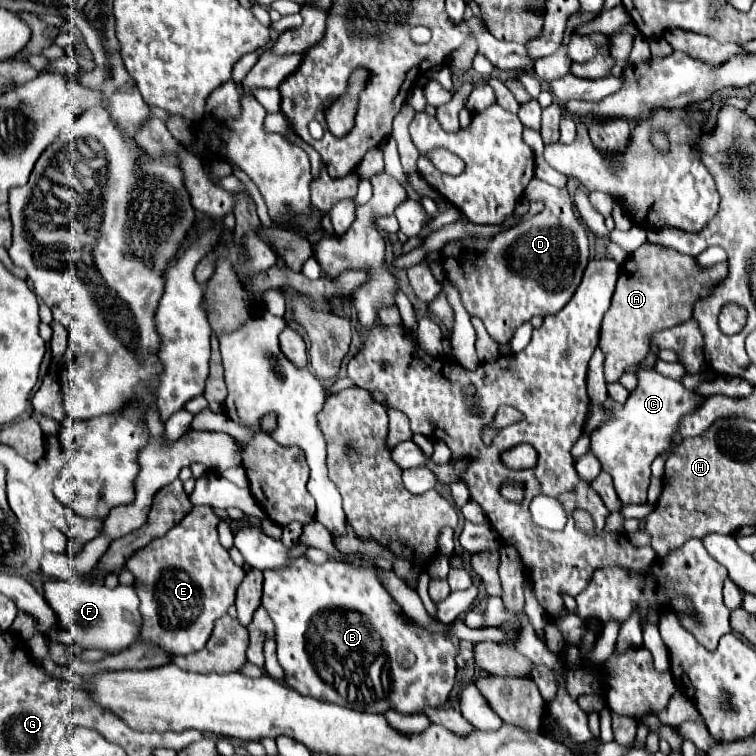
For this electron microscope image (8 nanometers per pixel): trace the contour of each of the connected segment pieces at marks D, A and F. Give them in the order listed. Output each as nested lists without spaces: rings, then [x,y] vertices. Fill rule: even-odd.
[[[532,178],[526,188],[526,198],[542,200],[544,210],[494,238],[454,240],[442,248],[446,280],[460,292],[468,314],[480,318],[498,344],[508,344],[516,328],[530,318],[544,318],[562,310],[578,288],[590,260],[588,236],[574,216],[568,190]]]
[[[642,244],[620,266],[620,276],[612,296],[610,310],[604,314],[600,348],[606,354],[604,374],[606,382],[618,382],[622,372],[640,364],[648,354],[648,338],[664,328],[684,324],[692,318],[692,304],[710,294],[710,288],[720,282],[728,272],[728,264],[700,268],[694,258],[680,254],[662,244]]]
[[[46,580],[44,582],[44,598],[46,602],[50,602],[50,608],[54,610],[54,614],[58,614],[58,624],[64,630],[70,630],[76,638],[78,644],[84,648],[94,648],[94,650],[102,650],[106,654],[118,654],[120,650],[130,648],[136,640],[138,640],[138,630],[140,630],[140,602],[138,602],[138,594],[134,590],[134,586],[124,586],[118,584],[116,588],[106,588],[106,586],[98,586],[98,584],[80,584],[80,582],[66,582],[66,580]]]

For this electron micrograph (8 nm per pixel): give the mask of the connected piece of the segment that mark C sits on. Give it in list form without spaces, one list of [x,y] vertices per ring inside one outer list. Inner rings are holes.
[[[639,369],[636,374],[638,384],[626,404],[610,410],[606,422],[590,432],[590,452],[600,460],[602,470],[612,476],[622,504],[646,504],[652,460],[670,450],[678,422],[704,402],[704,396],[686,390],[679,381],[664,377],[654,369]]]

